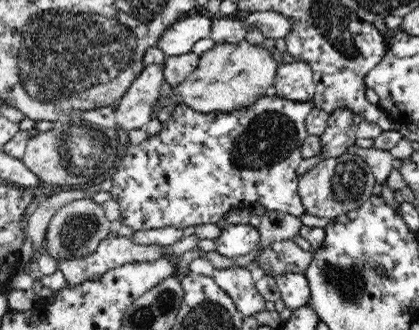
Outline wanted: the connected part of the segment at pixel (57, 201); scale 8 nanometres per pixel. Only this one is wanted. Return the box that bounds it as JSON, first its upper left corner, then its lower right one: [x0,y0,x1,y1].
[27,185,98,249]

